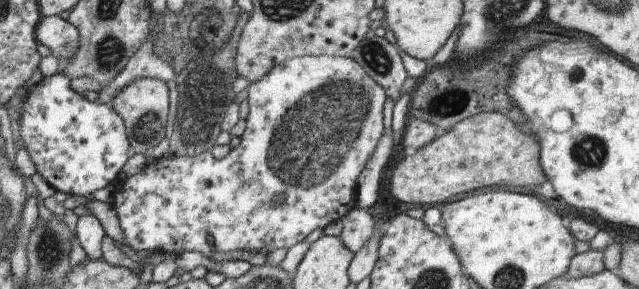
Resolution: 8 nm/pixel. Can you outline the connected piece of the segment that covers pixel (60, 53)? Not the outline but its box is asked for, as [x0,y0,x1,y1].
[34,16,78,66]

